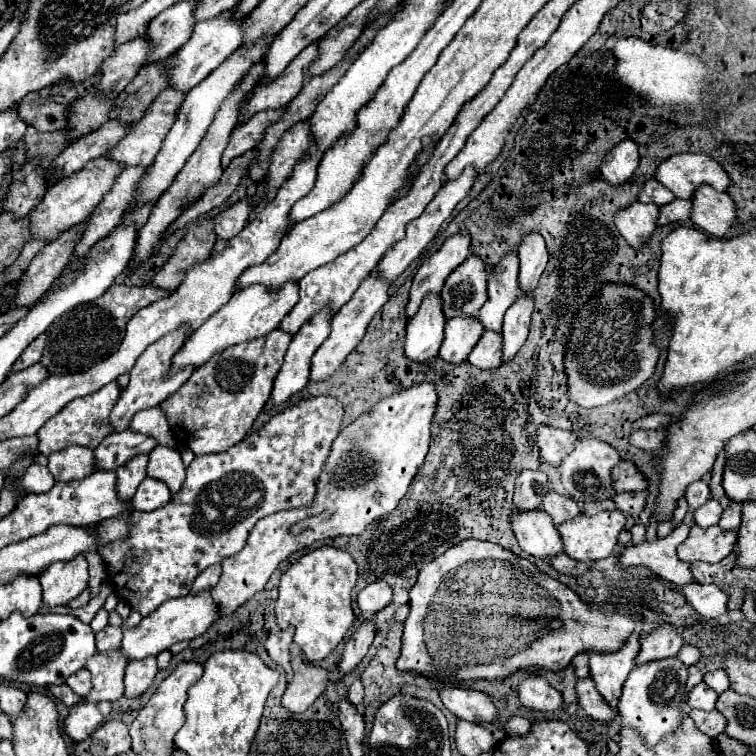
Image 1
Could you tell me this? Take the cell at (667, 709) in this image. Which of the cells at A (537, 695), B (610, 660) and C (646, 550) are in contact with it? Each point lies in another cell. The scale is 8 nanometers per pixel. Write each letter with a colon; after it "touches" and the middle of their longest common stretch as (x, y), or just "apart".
A: apart
B: touches (623, 686)
C: apart

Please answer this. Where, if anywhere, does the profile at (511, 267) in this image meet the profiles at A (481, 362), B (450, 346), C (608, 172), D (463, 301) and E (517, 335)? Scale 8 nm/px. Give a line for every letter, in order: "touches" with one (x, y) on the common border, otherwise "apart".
A: touches (493, 331)
B: touches (480, 323)
C: apart
D: touches (487, 294)
E: touches (506, 311)

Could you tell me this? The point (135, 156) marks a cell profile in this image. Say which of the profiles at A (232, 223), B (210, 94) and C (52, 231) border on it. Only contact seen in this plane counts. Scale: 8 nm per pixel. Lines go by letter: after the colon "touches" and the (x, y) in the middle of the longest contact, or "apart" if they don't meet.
A: apart
B: touches (170, 129)
C: touches (116, 160)

